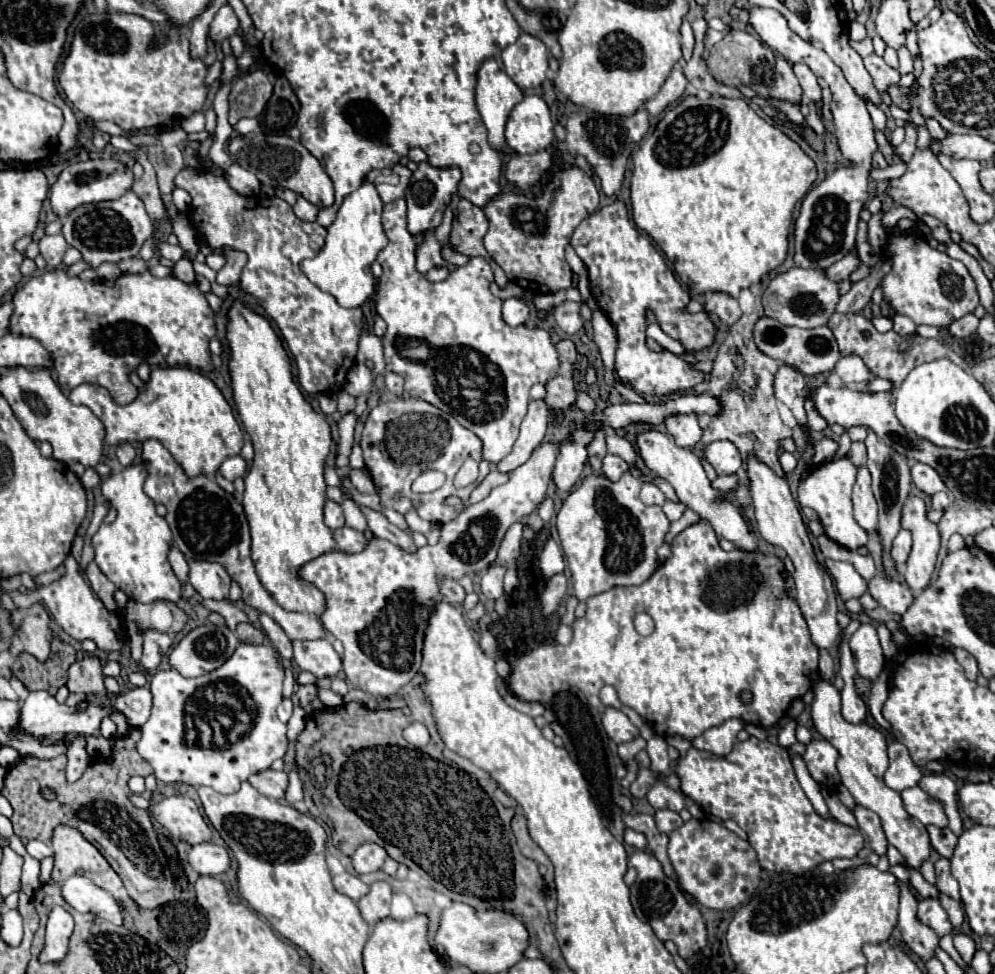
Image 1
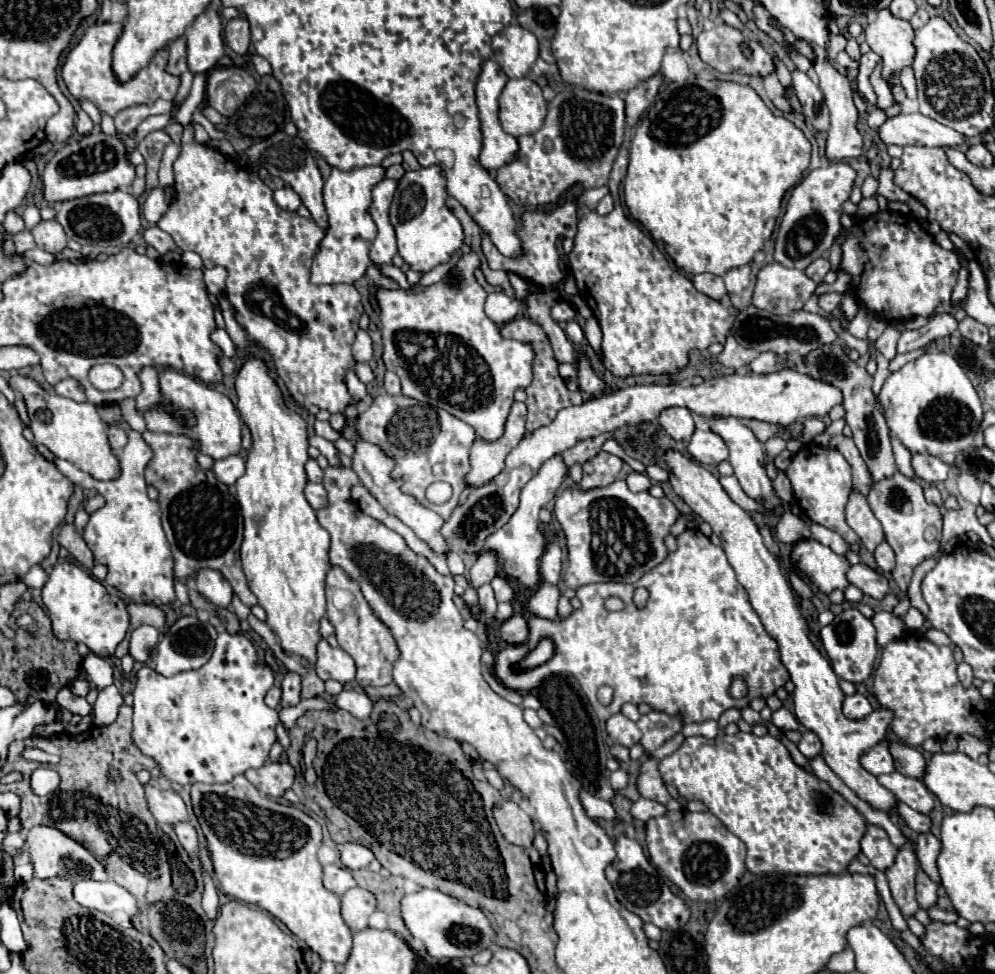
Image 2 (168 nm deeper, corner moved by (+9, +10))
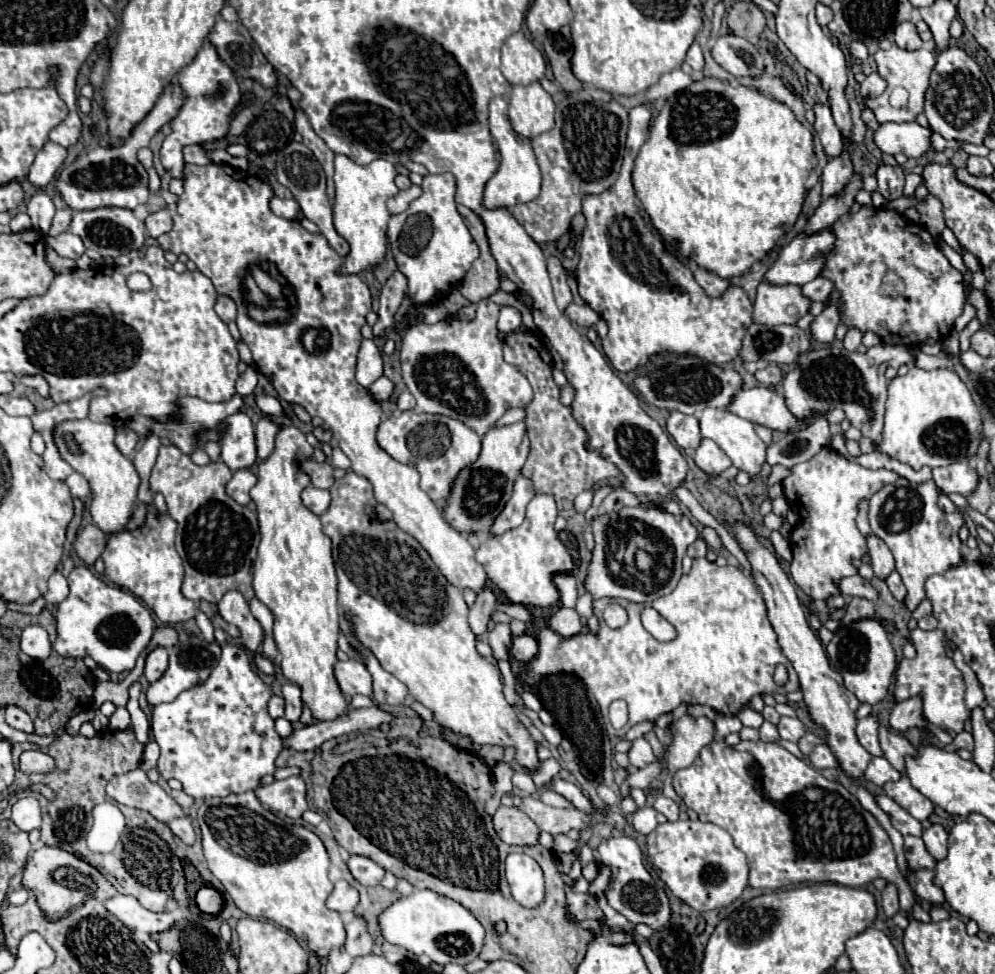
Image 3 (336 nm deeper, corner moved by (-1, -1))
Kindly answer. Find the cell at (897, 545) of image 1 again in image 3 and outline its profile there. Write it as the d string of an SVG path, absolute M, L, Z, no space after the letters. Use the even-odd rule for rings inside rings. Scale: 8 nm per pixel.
M892 571L890 575L888 575L888 579L886 579L886 583L888 583L888 587L890 587L890 591L892 591L892 595L896 597L896 599L904 599L904 595L906 595L906 587L904 587L904 583L902 583L902 579L900 579L900 573L898 571Z

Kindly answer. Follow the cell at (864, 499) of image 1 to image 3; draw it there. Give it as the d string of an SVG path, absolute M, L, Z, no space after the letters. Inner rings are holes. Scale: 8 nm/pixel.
M870 533L868 537L868 553L870 553L870 565L874 569L874 573L882 579L886 579L890 575L890 571L894 569L894 557L892 557L892 551L888 549L888 545L878 539L874 533Z

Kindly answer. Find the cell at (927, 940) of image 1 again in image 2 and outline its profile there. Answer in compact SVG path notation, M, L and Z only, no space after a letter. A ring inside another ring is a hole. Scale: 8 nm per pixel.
M908 840L904 846L898 848L896 862L886 872L892 896L894 896L894 900L900 906L904 916L912 916L920 908L916 898L914 898L916 872L918 872L918 858L914 852L914 842Z

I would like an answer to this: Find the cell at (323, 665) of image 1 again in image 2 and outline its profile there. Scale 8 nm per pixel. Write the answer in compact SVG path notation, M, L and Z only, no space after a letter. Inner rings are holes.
M320 640L318 644L318 660L312 666L312 670L322 680L338 680L342 684L352 682L356 676L356 664L350 654L346 654L342 648L332 648L326 640Z

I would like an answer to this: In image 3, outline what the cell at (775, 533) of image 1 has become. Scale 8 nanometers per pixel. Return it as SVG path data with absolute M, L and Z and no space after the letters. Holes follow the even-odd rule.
M708 407L708 409L704 409L700 413L700 431L702 431L704 437L716 441L722 447L722 451L732 459L732 465L736 469L746 471L752 479L758 477L760 467L766 463L766 459L764 459L766 445L756 435L754 425L750 421L746 421L746 419L742 419L742 417L738 417L738 415L730 413L730 411L724 411L724 409L712 409L712 407Z

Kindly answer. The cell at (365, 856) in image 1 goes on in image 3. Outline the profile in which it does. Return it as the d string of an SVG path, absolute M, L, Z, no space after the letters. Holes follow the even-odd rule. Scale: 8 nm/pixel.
M352 855L348 859L348 869L354 875L354 879L362 885L378 885L386 873L378 863L362 855Z

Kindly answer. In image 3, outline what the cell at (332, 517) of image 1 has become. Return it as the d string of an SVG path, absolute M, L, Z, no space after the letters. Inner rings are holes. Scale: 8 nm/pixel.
M306 487L304 493L302 493L302 501L312 513L322 515L328 509L328 503L330 503L330 491L316 489L316 487Z

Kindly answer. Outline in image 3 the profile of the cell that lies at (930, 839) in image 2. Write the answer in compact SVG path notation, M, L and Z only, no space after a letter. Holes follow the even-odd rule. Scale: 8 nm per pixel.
M936 823L930 829L926 829L922 839L924 839L924 845L926 845L928 853L936 861L940 861L940 859L944 859L944 855L948 855L948 833L944 831L942 825Z

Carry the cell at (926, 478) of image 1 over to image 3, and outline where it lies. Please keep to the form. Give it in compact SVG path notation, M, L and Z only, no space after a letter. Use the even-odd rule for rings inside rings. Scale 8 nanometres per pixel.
M954 463L954 465L946 465L946 467L936 467L936 469L932 469L932 477L934 477L936 487L946 495L948 493L968 495L978 483L976 475L972 475L968 471L966 463Z

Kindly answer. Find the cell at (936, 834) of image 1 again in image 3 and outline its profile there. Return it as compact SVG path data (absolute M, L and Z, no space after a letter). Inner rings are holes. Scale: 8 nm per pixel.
M878 795L876 803L890 815L890 821L894 825L894 829L898 829L902 835L916 835L922 837L924 827L920 825L920 821L912 819L912 815L908 815L908 811L904 811L896 801L888 799L886 795Z

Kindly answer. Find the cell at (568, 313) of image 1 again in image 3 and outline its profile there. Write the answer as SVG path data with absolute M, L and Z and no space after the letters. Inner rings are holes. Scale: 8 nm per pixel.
M570 303L564 311L566 319L574 325L580 325L580 327L594 327L596 321L600 319L600 315L596 311L592 311L588 305L576 305L576 303Z

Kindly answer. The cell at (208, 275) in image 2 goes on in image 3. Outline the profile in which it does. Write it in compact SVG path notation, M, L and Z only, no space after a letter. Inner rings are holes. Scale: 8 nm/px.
M218 295L216 299L216 313L224 323L230 323L236 319L236 305L232 301L232 297L228 295Z

